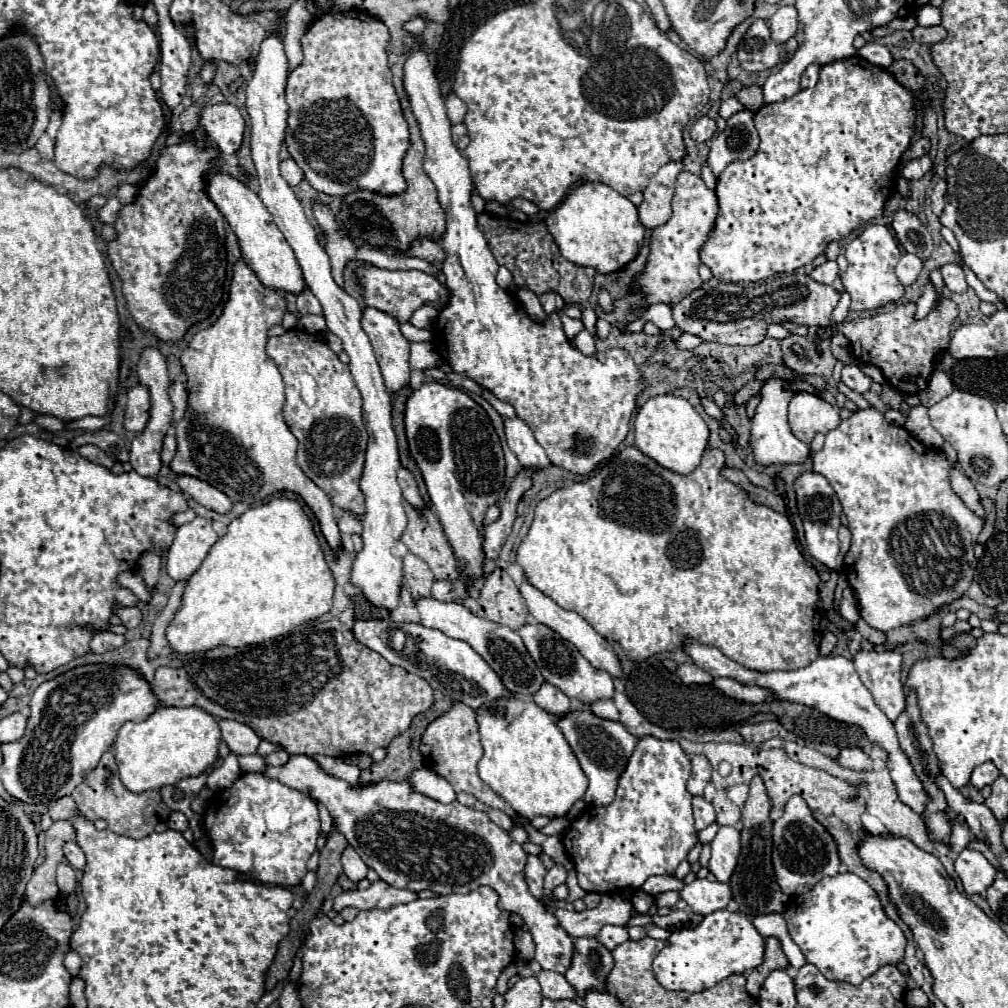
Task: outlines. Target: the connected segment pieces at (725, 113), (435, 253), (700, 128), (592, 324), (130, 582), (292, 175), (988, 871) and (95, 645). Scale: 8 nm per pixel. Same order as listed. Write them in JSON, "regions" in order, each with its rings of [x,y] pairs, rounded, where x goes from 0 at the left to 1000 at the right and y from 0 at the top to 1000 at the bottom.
{"regions":[[[[724,96],[724,98],[720,98],[720,100],[716,100],[716,104],[714,104],[714,114],[716,116],[726,116],[728,112],[732,112],[732,110],[736,110],[736,108],[740,108],[730,96]]],[[[415,237],[413,241],[409,241],[409,245],[405,247],[405,251],[411,253],[411,255],[421,257],[425,261],[431,259],[431,257],[440,259],[440,255],[442,255],[442,251],[438,249],[437,241],[435,239],[429,239],[429,237]]],[[[698,114],[698,116],[694,116],[694,118],[687,124],[685,134],[687,134],[687,138],[688,138],[688,140],[702,140],[702,138],[706,138],[706,136],[708,136],[708,132],[710,132],[710,130],[712,130],[710,120],[708,120],[708,118],[704,118],[702,114]]],[[[579,307],[577,309],[577,320],[579,320],[579,326],[581,328],[585,328],[587,332],[591,332],[591,311],[589,311],[589,307]]],[[[123,566],[123,568],[119,568],[117,572],[115,572],[115,578],[119,580],[119,582],[125,582],[125,584],[129,584],[139,596],[143,596],[143,598],[147,598],[149,596],[149,592],[151,592],[151,584],[147,584],[145,580],[143,580],[143,574],[137,570],[137,568],[133,568],[133,566]]],[[[292,158],[278,160],[278,172],[280,172],[280,176],[286,180],[288,186],[296,184],[296,182],[302,178],[302,172],[300,172],[300,168],[294,164]]],[[[956,842],[948,852],[948,868],[952,870],[960,888],[974,888],[986,876],[988,860],[984,860],[972,844]]],[[[101,626],[101,628],[95,628],[89,636],[89,646],[93,648],[105,648],[105,646],[111,646],[111,644],[117,644],[123,640],[123,630],[115,630],[115,628],[109,628],[109,626]]]]}

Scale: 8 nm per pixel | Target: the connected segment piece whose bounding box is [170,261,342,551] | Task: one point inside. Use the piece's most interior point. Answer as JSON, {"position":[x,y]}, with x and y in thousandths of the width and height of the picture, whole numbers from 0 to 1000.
{"position":[231,433]}

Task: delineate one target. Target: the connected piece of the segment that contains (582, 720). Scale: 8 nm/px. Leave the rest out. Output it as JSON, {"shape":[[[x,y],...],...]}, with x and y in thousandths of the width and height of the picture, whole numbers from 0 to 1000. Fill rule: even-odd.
{"shape":[[[567,703],[558,711],[552,711],[550,717],[556,721],[558,729],[562,731],[563,739],[567,741],[567,747],[571,749],[577,765],[583,771],[583,785],[579,789],[579,795],[583,799],[599,801],[609,795],[609,785],[613,781],[613,773],[619,767],[623,753],[633,737],[633,731],[623,727],[617,717],[603,715],[597,711],[591,711],[587,703]]]}

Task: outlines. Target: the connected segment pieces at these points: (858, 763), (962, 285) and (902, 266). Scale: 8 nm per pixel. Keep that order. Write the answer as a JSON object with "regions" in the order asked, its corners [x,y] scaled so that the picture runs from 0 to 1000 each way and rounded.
{"regions":[[[[833,743],[829,755],[839,763],[849,763],[849,765],[865,763],[865,753],[855,743]]],[[[940,261],[935,265],[935,275],[937,275],[937,281],[938,285],[944,289],[944,291],[956,291],[960,287],[960,281],[956,277],[956,269],[952,263],[948,261]]],[[[897,251],[889,263],[889,275],[893,277],[893,281],[897,285],[905,283],[909,279],[909,275],[913,273],[913,269],[915,269],[915,259],[909,257],[909,253],[905,253],[905,251]]]]}

